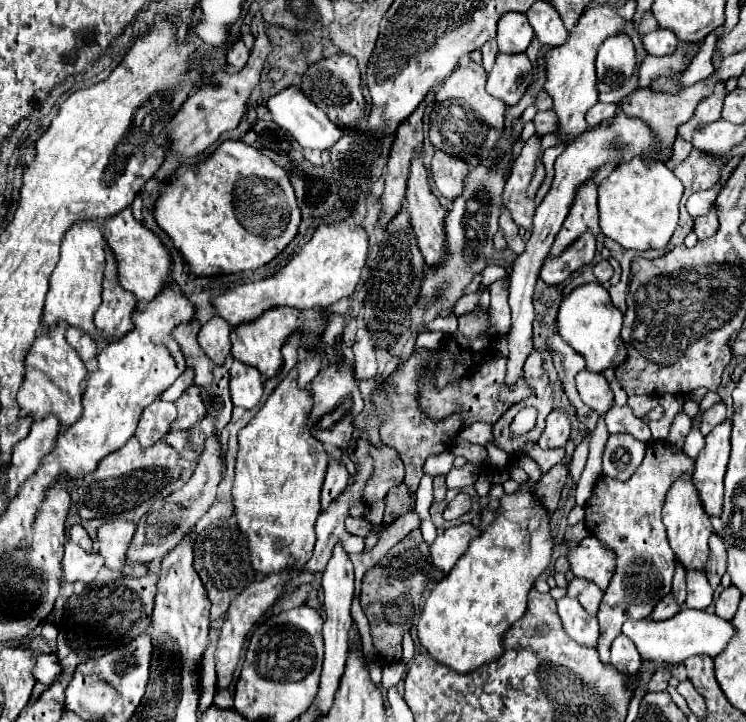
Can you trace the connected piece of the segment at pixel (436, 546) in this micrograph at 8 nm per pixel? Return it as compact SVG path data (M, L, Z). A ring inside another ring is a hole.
M458 524L452 528L446 528L444 534L436 536L436 540L430 544L430 562L436 570L448 574L458 558L466 552L472 538L480 534L478 528L472 524Z

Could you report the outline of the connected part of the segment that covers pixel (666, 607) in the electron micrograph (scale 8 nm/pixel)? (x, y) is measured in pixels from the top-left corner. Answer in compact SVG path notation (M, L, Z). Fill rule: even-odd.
M668 594L668 596L664 596L664 598L658 602L658 606L654 608L654 612L650 614L650 620L668 620L668 618L672 618L674 614L678 614L680 610L682 610L682 606L674 600L672 594Z

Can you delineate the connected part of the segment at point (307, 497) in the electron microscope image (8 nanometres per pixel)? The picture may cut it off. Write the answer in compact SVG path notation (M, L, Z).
M292 370L268 396L262 410L238 432L240 450L232 484L232 504L238 528L248 538L250 564L258 576L304 568L316 542L314 522L320 506L324 512L348 484L344 462L332 460L328 464L324 446L310 436L310 408L310 392L298 388L296 370Z

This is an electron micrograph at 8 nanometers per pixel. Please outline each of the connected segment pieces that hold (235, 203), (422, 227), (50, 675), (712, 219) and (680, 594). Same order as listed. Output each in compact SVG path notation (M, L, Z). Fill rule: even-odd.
M226 140L208 160L192 168L180 168L176 178L162 186L154 218L196 276L222 276L254 270L274 260L298 234L300 208L284 168L242 140Z
M418 156L412 162L412 170L410 170L408 192L406 192L406 208L408 208L408 214L410 214L410 224L412 224L412 230L416 234L418 248L424 256L424 262L426 262L428 268L434 268L434 264L438 264L438 260L442 260L442 256L446 256L446 234L444 234L446 212L442 210L438 198L432 194L426 176L428 174L426 174L426 168L422 164L422 156Z
M40 654L40 656L36 656L36 664L34 664L32 672L38 682L50 684L62 672L62 666L60 666L56 654Z
M712 208L710 214L700 216L694 220L694 232L698 236L698 240L706 240L710 236L714 236L718 230L718 218L716 218L716 210Z
M676 563L674 572L674 584L672 584L672 594L676 596L676 600L680 604L684 604L686 600L686 570L682 568L682 564Z

